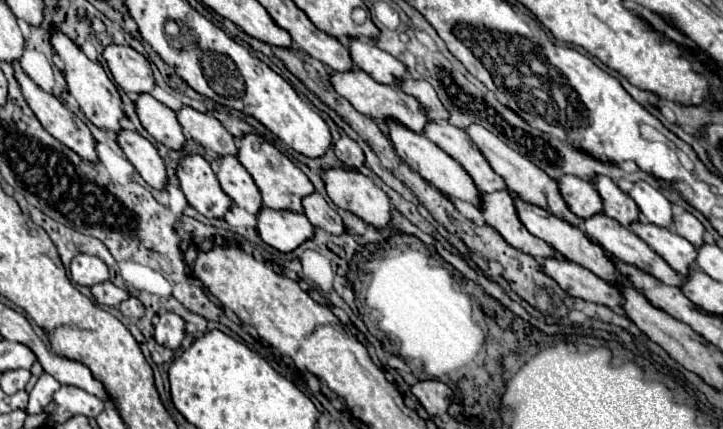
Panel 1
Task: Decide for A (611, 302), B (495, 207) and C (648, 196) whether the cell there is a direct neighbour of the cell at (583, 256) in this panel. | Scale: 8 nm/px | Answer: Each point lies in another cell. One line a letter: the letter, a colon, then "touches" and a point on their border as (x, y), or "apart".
A: touches (589, 270)
B: touches (528, 229)
C: apart

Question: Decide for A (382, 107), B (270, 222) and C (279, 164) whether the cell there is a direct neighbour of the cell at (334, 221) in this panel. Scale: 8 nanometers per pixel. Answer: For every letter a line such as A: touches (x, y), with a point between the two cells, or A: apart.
A: apart
B: touches (308, 220)
C: touches (303, 198)

